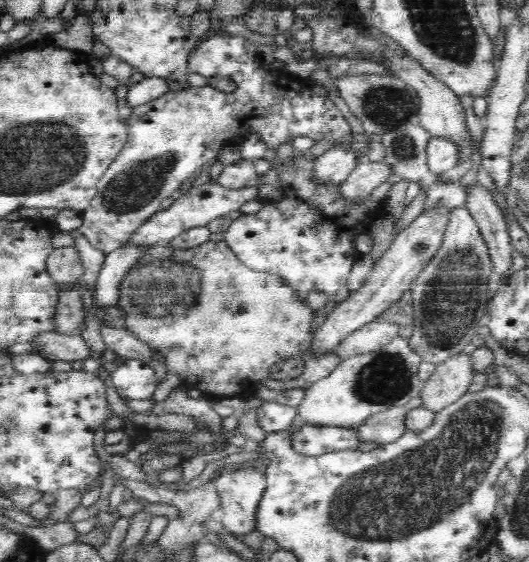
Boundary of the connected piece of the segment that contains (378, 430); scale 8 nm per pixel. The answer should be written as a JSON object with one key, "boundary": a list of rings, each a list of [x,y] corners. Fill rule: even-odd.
{"boundary":[[[418,394],[406,405],[395,406],[369,417],[364,424],[357,427],[361,432],[361,441],[363,443],[373,441],[380,444],[381,442],[392,442],[399,439],[407,430],[405,419],[408,414],[413,409],[424,406],[424,398]]]}

